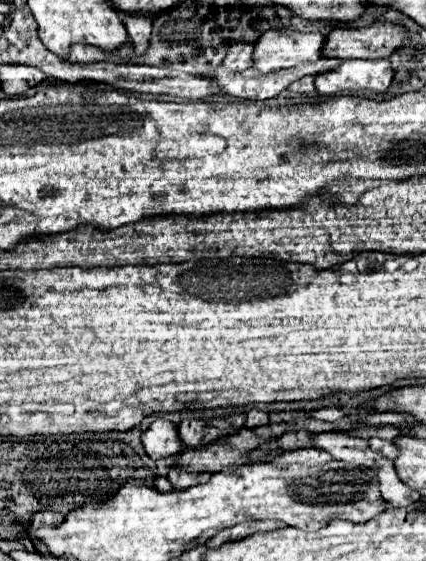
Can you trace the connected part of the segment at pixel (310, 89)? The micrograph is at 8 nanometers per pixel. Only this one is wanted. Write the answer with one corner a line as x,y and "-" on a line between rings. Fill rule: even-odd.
313,75
311,77
303,77
295,83
289,85
289,91
295,91
295,93
315,93
315,83
313,83

